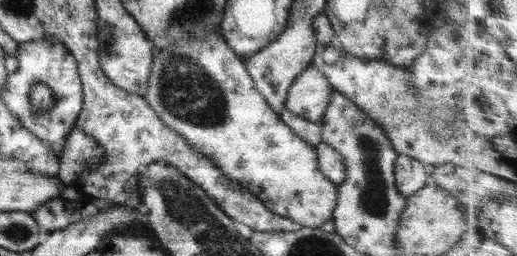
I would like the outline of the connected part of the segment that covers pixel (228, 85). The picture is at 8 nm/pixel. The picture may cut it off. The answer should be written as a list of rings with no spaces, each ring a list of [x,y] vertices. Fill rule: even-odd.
[[[220,30],[206,32],[205,36],[193,37],[191,41],[177,41],[171,47],[154,47],[149,87],[143,97],[167,128],[183,136],[195,152],[211,158],[229,180],[247,188],[271,212],[310,228],[320,228],[333,218],[338,186],[319,170],[315,147],[295,135],[267,106],[249,76],[244,57],[227,44]]]

